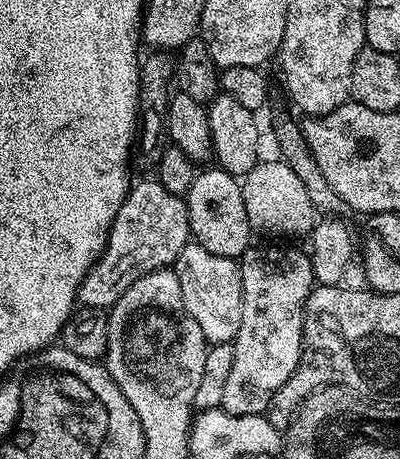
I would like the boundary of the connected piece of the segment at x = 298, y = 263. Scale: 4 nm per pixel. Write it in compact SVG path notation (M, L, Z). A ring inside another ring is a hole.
M247 247L240 260L242 268L242 292L244 293L244 313L240 317L238 336L232 340L234 356L232 370L224 384L224 401L221 410L233 415L261 415L272 401L272 393L292 377L302 352L302 314L306 308L306 298L314 290L314 274L309 254L294 247Z

